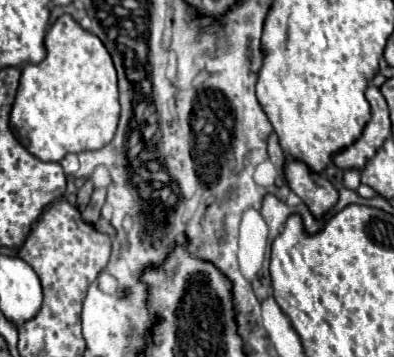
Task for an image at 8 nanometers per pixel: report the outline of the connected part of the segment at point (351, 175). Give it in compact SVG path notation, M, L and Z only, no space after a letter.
M347 169L347 171L343 171L343 187L347 187L347 189L357 189L359 187L359 169Z

